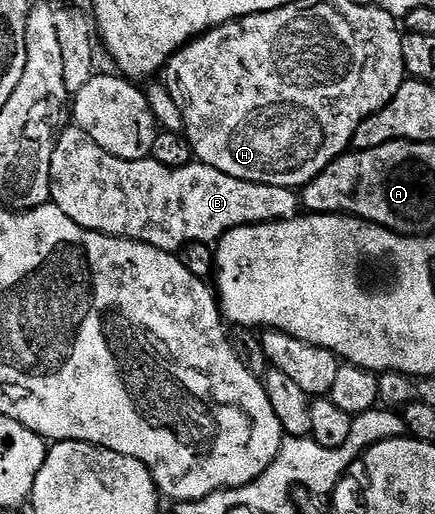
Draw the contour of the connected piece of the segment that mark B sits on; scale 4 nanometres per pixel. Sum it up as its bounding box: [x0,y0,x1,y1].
[51,126,301,253]

